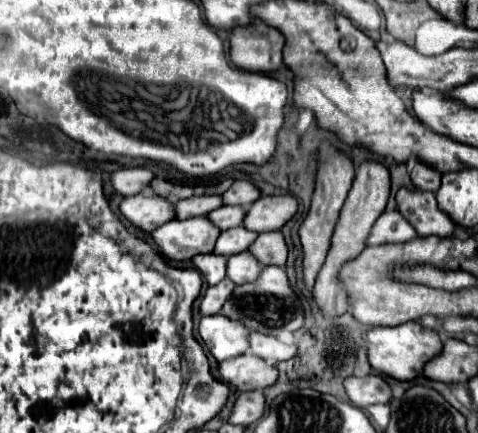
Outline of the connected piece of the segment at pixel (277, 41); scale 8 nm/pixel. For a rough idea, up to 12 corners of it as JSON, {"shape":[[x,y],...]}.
{"shape":[[264,22],[230,32],[242,70],[284,66],[284,34]]}

